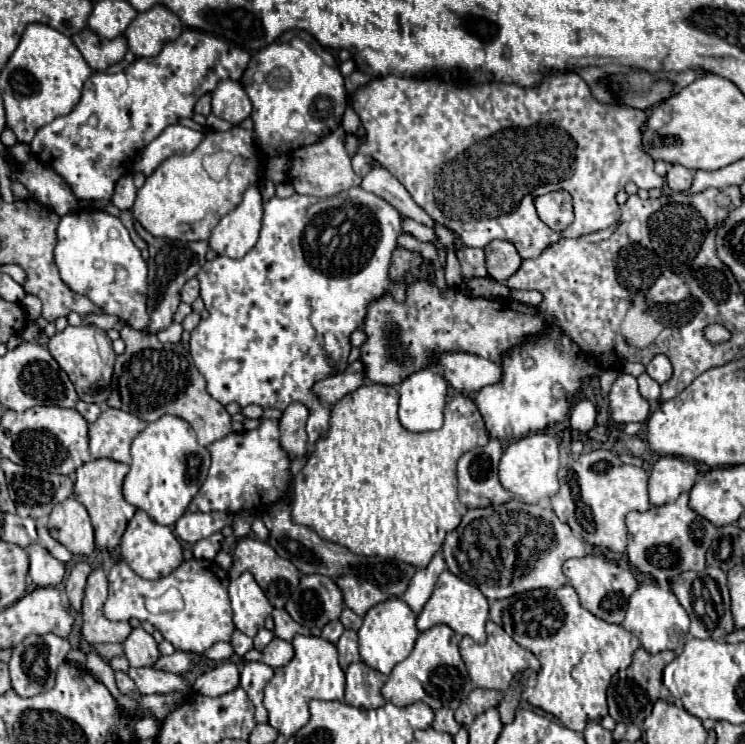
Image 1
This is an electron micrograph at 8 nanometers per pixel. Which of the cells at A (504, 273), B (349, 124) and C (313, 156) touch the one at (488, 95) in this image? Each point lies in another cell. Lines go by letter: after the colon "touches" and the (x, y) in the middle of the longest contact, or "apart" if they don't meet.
A: touches (507, 241)
B: touches (356, 112)
C: touches (353, 169)

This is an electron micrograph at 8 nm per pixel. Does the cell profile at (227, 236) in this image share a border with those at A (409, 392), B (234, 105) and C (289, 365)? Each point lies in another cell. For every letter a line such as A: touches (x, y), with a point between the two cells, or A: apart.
A: apart
B: apart
C: touches (255, 242)

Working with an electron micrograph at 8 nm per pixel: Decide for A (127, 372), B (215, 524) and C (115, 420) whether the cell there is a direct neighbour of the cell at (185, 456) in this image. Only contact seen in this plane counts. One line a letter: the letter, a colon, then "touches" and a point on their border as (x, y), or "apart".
A: touches (186, 422)
B: touches (178, 519)
C: touches (133, 440)

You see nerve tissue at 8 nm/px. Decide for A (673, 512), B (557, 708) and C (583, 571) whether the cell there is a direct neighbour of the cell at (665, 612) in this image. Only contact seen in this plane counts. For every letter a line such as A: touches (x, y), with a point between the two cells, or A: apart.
A: touches (656, 581)
B: touches (632, 633)
C: touches (628, 603)

